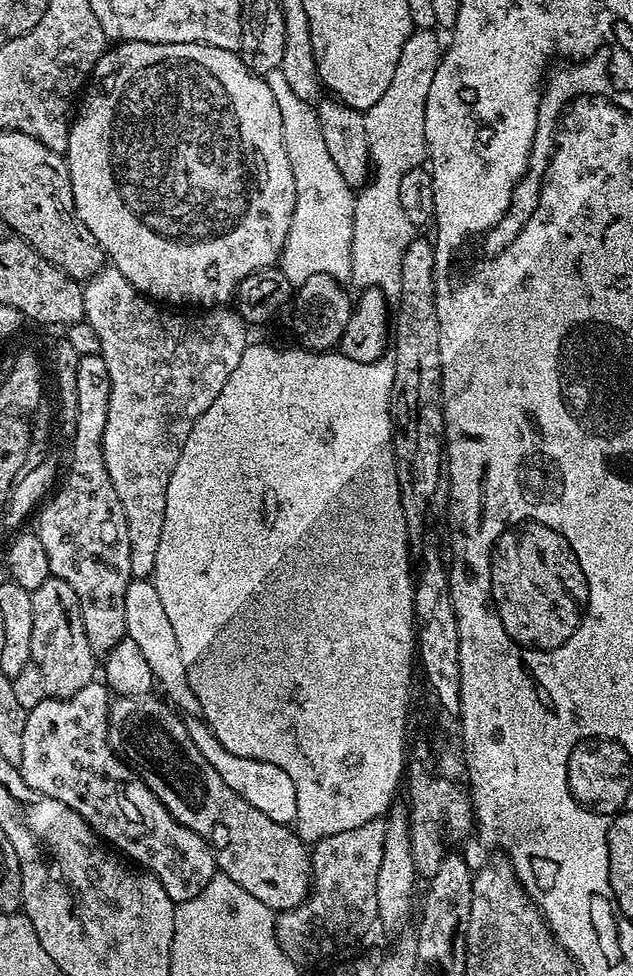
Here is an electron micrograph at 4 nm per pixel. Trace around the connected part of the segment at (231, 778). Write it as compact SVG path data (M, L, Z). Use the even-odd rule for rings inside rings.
M184 716L183 721L190 740L201 751L202 758L205 758L206 762L214 767L222 782L230 787L230 790L234 790L240 798L245 798L250 806L254 806L256 810L261 811L274 822L286 825L295 823L298 810L297 787L294 786L294 782L291 781L286 770L275 766L274 763L231 754L230 751L221 746L217 736L202 718Z

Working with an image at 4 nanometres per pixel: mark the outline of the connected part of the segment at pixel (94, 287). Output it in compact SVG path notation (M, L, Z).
M105 266L83 285L84 320L94 328L100 343L99 355L110 370L110 402L106 410L104 461L118 493L118 502L126 514L126 534L130 534L130 570L133 577L151 577L158 542L162 542L162 522L166 518L166 486L182 454L182 446L199 418L222 394L226 378L234 374L250 337L240 313L228 306L201 311L201 316L187 316L187 311L173 310L153 302L138 291L118 269Z

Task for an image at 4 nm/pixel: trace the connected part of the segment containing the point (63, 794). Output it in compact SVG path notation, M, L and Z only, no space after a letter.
M95 679L70 698L46 698L38 702L38 706L27 709L26 730L22 730L22 762L18 767L26 786L70 806L70 810L77 812L101 840L111 845L117 853L125 852L129 861L137 860L141 869L151 872L158 882L162 882L172 901L181 904L194 898L194 894L201 892L206 882L217 875L216 859L212 857L212 847L201 836L194 834L194 830L179 824L170 810L158 802L146 782L142 782L142 778L138 778L138 774L134 774L110 746L108 707L113 699L108 685Z

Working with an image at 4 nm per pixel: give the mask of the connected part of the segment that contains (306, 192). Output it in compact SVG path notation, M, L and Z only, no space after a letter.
M280 68L268 72L265 80L274 93L282 117L282 138L294 172L295 186L294 216L278 266L296 288L313 274L328 274L338 281L349 281L352 274L350 249L353 246L354 190L339 173L326 147L315 107L294 94Z

